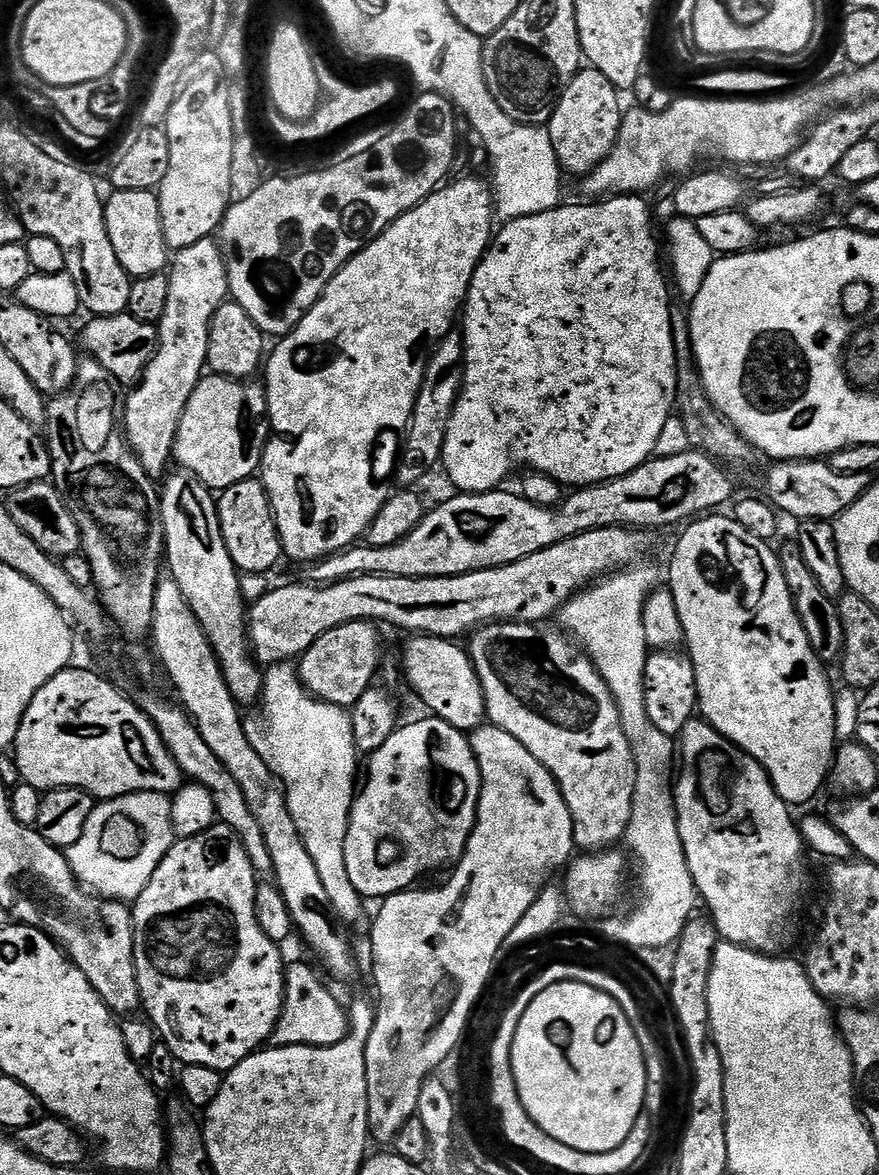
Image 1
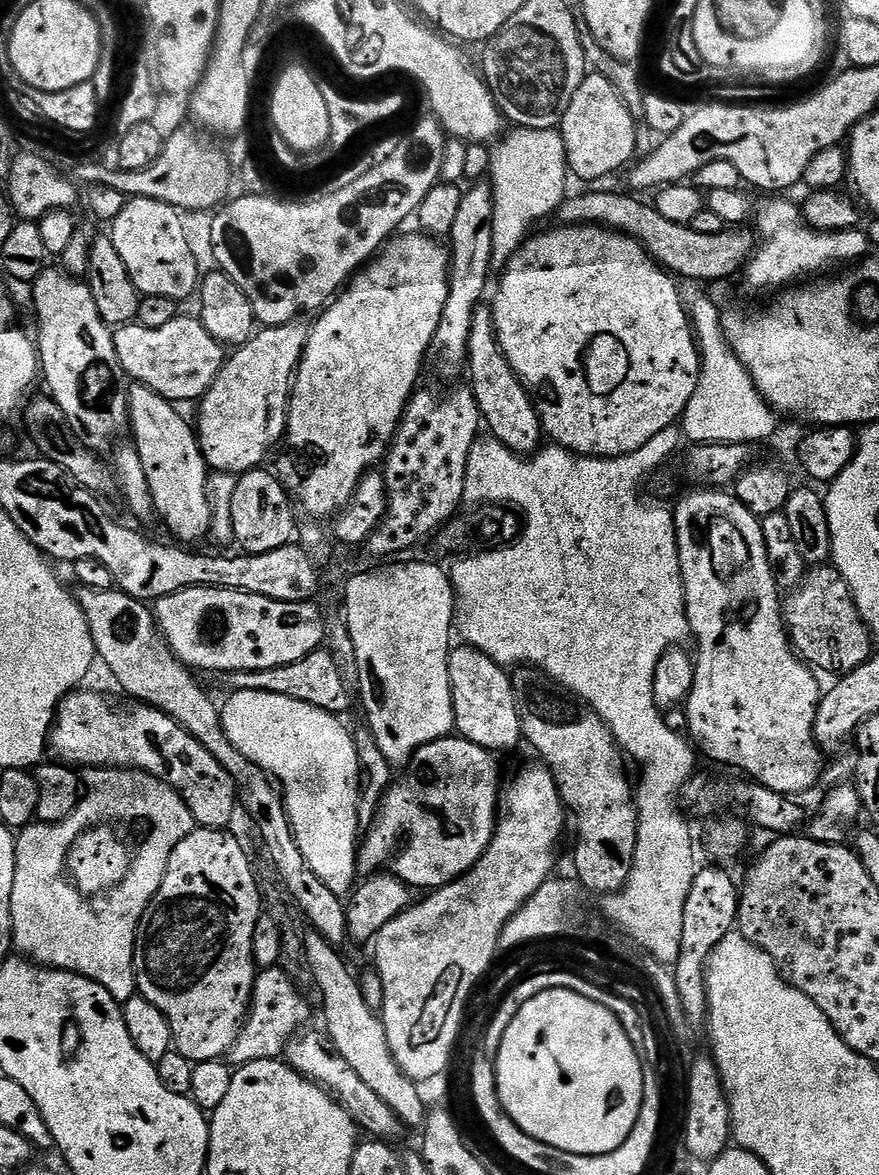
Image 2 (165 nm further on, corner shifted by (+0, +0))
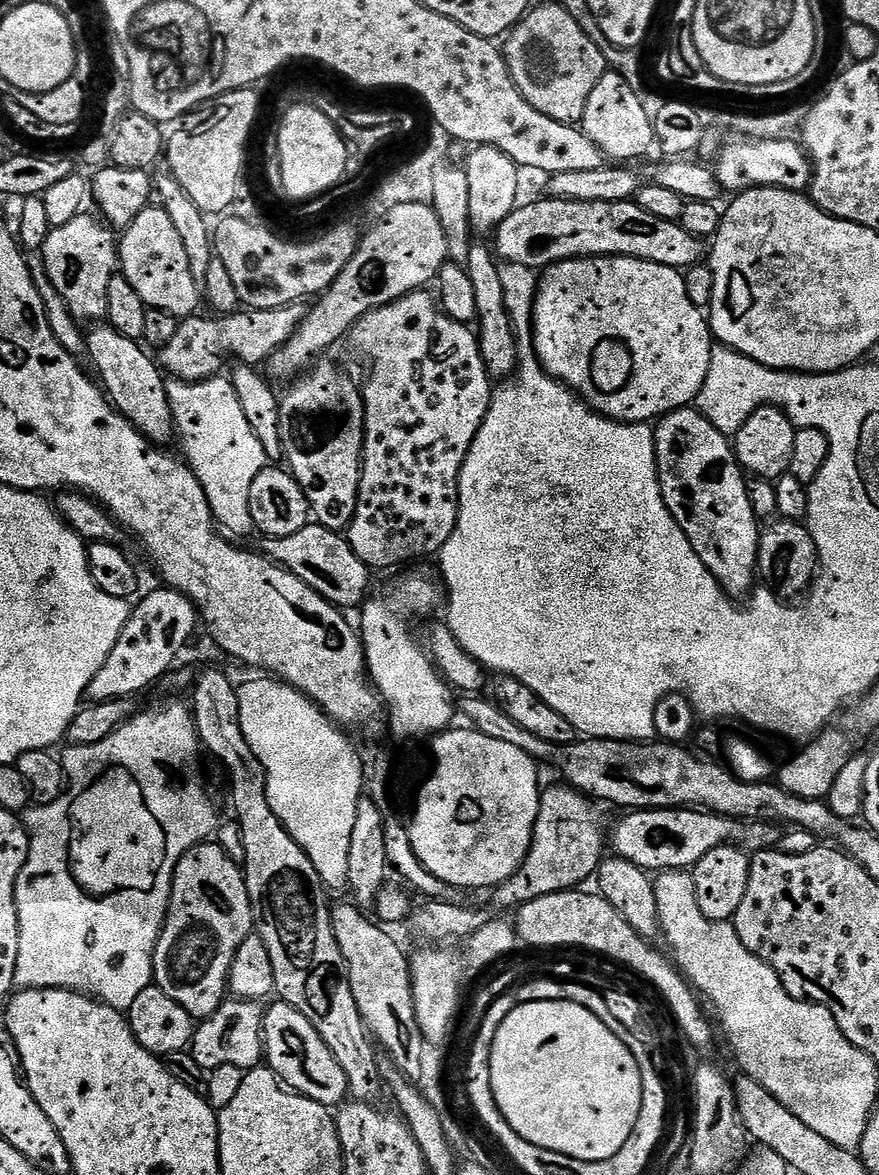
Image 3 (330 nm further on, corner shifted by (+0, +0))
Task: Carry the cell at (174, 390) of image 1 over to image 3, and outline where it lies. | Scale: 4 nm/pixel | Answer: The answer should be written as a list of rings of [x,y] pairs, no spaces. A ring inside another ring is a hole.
[[[303,303],[287,304],[281,308],[248,308],[247,310],[237,310],[231,314],[221,315],[220,320],[207,320],[201,314],[193,314],[181,319],[178,326],[178,334],[166,342],[166,346],[159,349],[158,360],[163,371],[169,377],[177,380],[209,380],[211,376],[221,375],[224,360],[231,356],[237,356],[237,361],[249,366],[267,365],[268,359],[284,345],[291,336],[296,333],[296,328],[303,322],[306,308]]]

